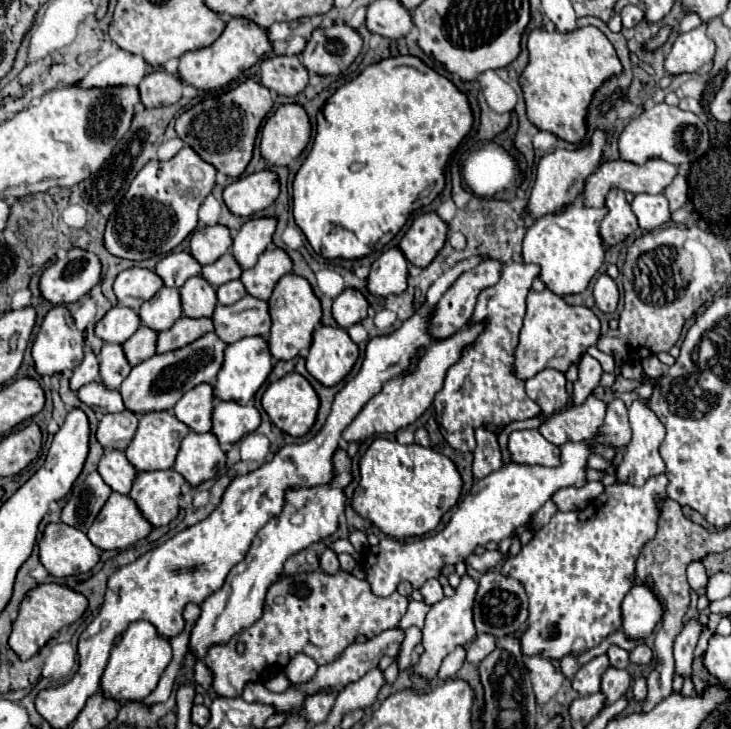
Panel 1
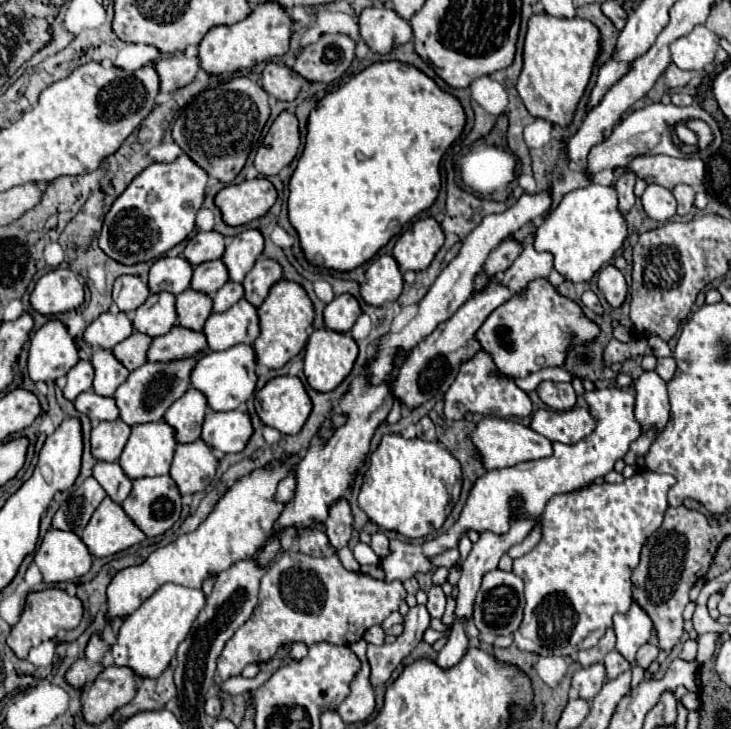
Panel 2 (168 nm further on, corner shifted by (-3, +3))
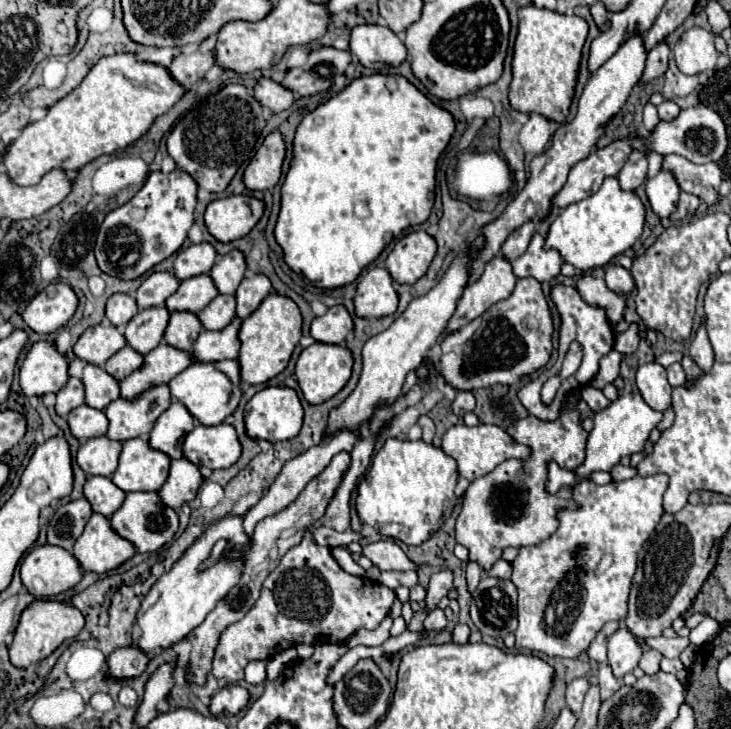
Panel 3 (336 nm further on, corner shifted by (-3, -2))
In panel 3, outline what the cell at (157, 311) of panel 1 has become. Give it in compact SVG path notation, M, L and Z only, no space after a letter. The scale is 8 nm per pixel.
M165 308L139 310L125 326L123 336L133 350L145 356L163 342L167 320L169 320L169 312Z

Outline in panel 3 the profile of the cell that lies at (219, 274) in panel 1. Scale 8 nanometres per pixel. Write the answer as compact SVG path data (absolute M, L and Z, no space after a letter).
M207 274L195 276L191 280L183 280L175 294L165 300L165 308L169 312L191 312L199 314L219 292L215 292L215 284Z

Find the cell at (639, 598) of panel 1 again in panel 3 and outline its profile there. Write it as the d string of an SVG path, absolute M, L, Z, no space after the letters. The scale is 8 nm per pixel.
M621 624L621 628L611 636L607 650L607 662L615 678L621 680L627 672L633 672L639 664L639 658L641 658L641 648L635 636L631 636L631 632L627 632L627 628L623 628Z

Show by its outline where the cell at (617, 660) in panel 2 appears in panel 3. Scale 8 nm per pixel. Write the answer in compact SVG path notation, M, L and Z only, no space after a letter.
M603 664L599 670L599 686L601 686L601 700L609 700L621 686L615 680L615 676L611 676L611 668L607 664Z

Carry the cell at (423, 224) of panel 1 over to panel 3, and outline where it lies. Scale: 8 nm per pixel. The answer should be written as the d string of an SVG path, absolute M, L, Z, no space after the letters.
M411 232L395 242L385 260L385 268L397 284L415 284L429 268L435 256L435 240L423 232Z

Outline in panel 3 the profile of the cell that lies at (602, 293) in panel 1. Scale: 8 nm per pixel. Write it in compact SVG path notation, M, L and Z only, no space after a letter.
M609 264L607 266L607 270L605 270L605 282L607 282L607 286L613 292L619 292L619 294L627 294L627 292L635 290L633 276L621 264Z

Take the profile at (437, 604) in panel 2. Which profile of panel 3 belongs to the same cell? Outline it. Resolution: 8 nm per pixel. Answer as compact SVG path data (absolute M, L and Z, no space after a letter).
M435 608L429 612L429 616L425 618L425 630L431 632L431 630L443 630L447 626L447 618L443 614L443 610Z

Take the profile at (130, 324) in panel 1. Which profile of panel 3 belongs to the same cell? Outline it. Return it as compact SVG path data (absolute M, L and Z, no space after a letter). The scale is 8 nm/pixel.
M101 322L97 326L87 328L79 340L73 346L73 352L79 360L103 366L117 350L125 346L125 338L117 328L111 328L111 324Z

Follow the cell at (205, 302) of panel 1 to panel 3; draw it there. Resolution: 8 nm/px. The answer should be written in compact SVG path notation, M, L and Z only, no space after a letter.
M173 312L165 330L165 342L177 350L191 350L201 332L199 318L189 312Z

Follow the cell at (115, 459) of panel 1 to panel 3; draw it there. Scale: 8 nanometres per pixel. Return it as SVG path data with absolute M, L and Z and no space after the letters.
M87 476L83 494L89 500L93 512L103 514L107 518L117 508L121 508L123 500L125 500L125 492L115 488L115 484L111 484L111 480L103 478L103 476Z

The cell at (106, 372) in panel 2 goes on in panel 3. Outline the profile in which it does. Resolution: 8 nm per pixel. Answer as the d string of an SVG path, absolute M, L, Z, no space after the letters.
M87 364L81 382L85 386L85 402L91 408L105 410L113 400L119 398L119 382L113 376L107 376L101 366Z

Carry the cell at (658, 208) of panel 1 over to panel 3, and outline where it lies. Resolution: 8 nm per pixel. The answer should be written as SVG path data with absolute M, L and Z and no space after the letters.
M661 170L655 178L647 180L647 196L653 206L653 210L661 216L667 218L671 212L675 212L679 204L679 194L681 188L669 170Z

